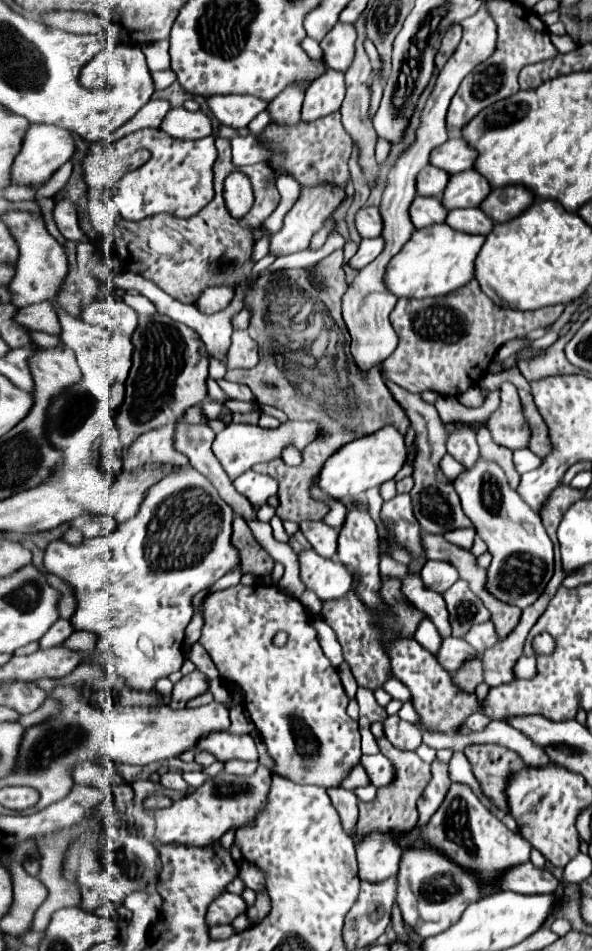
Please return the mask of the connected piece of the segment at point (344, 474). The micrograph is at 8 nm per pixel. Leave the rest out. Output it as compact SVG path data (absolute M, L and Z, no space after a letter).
M382 427L372 435L354 439L352 443L338 449L322 467L318 477L318 487L334 499L354 499L370 487L380 487L382 483L394 479L394 475L408 461L408 447L404 435L396 427Z

